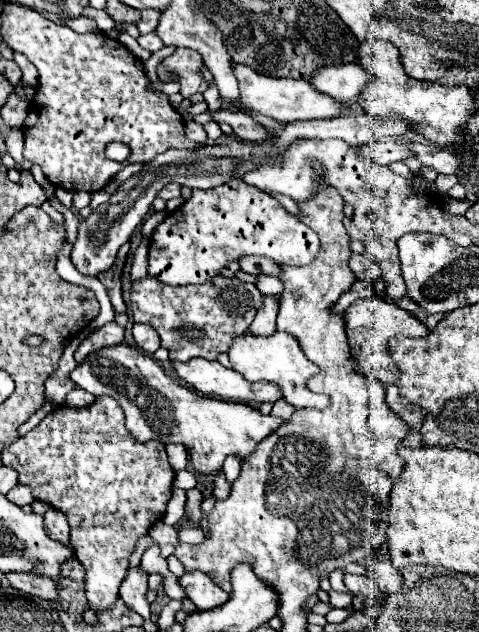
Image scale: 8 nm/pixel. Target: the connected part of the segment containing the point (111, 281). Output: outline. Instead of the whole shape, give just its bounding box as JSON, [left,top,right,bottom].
[98,244,128,314]

